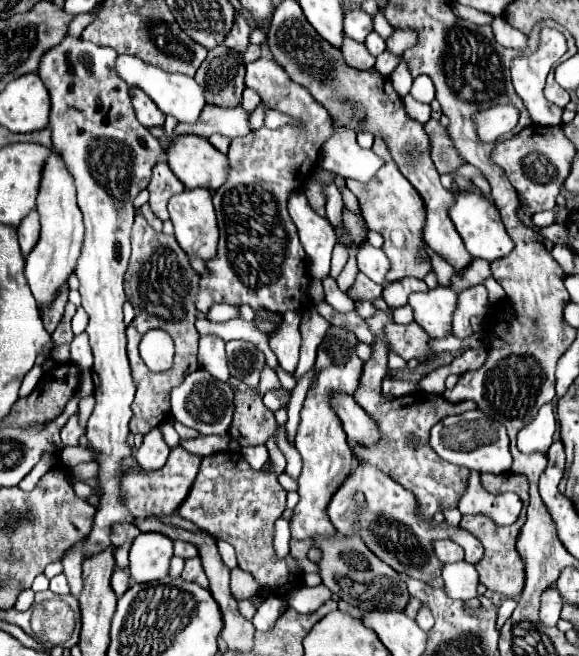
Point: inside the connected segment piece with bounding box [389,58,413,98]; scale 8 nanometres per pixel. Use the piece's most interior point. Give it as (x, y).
(401, 79)

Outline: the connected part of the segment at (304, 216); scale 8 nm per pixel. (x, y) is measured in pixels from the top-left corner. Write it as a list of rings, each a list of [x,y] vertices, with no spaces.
[[[295,190],[289,196],[287,208],[289,208],[289,214],[291,214],[297,230],[299,230],[300,242],[307,252],[311,276],[317,280],[327,278],[331,252],[333,252],[333,246],[337,244],[333,226],[329,224],[327,218],[317,216],[309,208],[307,198],[301,190]]]

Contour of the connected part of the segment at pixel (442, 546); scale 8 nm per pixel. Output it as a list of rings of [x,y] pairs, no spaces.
[[[435,540],[433,542],[433,550],[435,550],[439,562],[453,562],[453,560],[461,560],[463,558],[461,546],[451,542],[451,540]]]

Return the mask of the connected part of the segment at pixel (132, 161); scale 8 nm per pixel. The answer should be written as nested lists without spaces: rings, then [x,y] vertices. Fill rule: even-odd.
[[[63,38],[63,42],[51,48],[39,66],[39,76],[51,94],[49,128],[53,130],[53,148],[65,160],[77,186],[77,204],[83,212],[85,240],[81,256],[77,260],[75,274],[81,282],[79,292],[83,308],[89,314],[87,334],[91,340],[95,364],[95,408],[87,424],[89,446],[95,452],[99,464],[99,506],[95,512],[93,528],[87,538],[73,544],[61,558],[63,574],[67,576],[71,594],[81,592],[81,566],[83,560],[107,550],[111,546],[111,530],[121,522],[135,522],[135,516],[125,506],[125,494],[121,480],[125,476],[125,458],[133,456],[127,444],[129,420],[133,416],[131,404],[135,398],[135,384],[127,360],[127,338],[123,324],[123,276],[131,254],[129,234],[135,218],[133,198],[147,188],[151,168],[161,160],[163,146],[145,126],[139,124],[129,98],[129,86],[117,78],[113,70],[117,52],[113,48],[101,48],[81,38]]]

